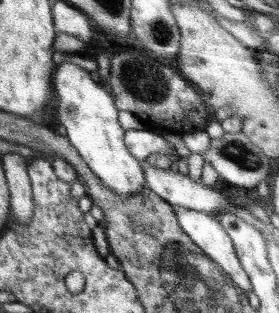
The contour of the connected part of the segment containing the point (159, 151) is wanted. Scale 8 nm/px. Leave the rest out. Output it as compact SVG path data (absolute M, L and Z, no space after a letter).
M148 127L144 130L128 130L126 144L128 151L142 162L150 155L166 155L172 158L171 144L160 135L150 131Z

